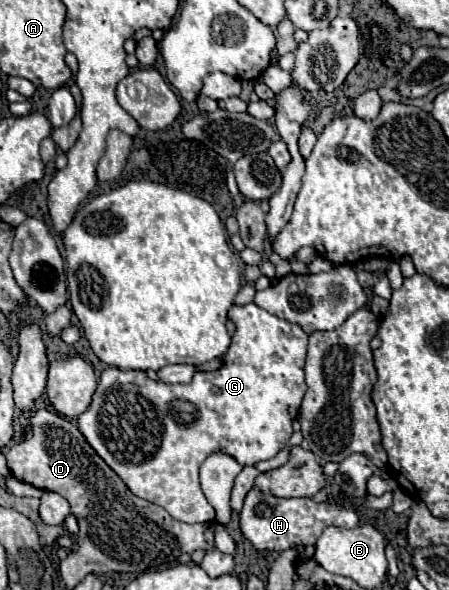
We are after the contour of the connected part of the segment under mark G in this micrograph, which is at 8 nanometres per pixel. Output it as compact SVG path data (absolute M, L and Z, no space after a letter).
M256 304L232 306L228 318L236 324L236 332L220 370L198 372L190 384L164 384L150 380L142 370L106 368L92 396L92 404L78 416L78 430L84 434L86 442L124 480L124 484L138 498L162 506L172 518L186 524L214 522L216 516L198 482L198 468L206 456L216 450L226 450L232 452L242 466L254 466L260 460L274 458L288 446L292 418L298 414L306 392L304 360L308 336L300 326L266 312Z

